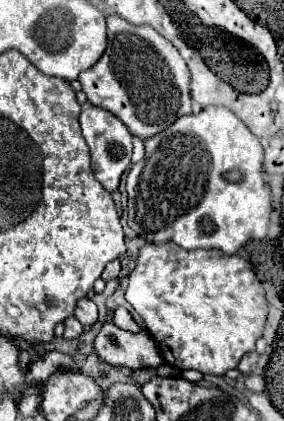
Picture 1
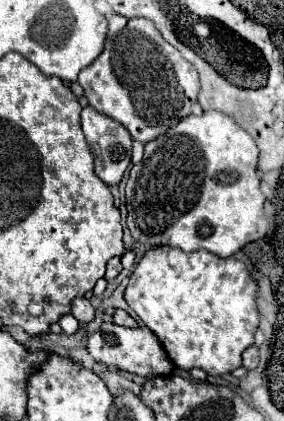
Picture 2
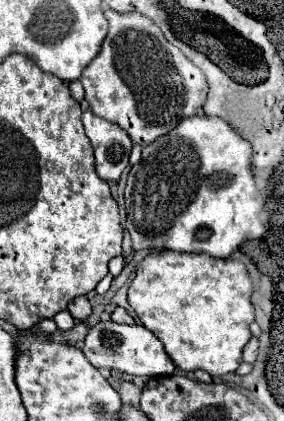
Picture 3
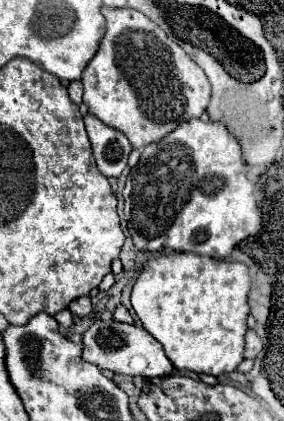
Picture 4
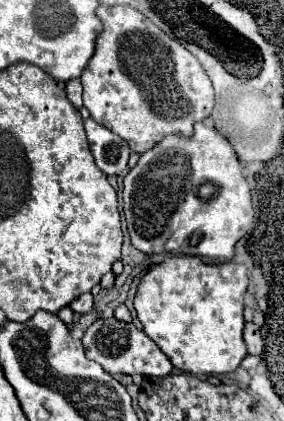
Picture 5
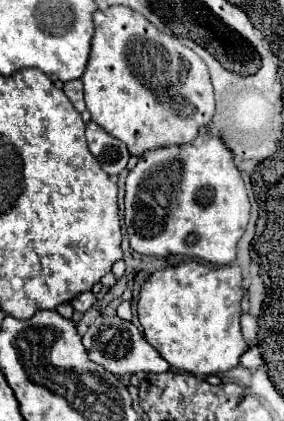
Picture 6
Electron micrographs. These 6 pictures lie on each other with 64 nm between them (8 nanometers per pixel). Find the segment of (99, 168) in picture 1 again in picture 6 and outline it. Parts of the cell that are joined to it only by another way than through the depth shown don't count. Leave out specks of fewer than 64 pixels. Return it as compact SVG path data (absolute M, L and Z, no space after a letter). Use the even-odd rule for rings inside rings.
M92 120L86 124L86 140L92 156L98 160L100 168L106 174L120 174L126 168L130 152L126 144L114 136L110 136L104 128L94 124Z

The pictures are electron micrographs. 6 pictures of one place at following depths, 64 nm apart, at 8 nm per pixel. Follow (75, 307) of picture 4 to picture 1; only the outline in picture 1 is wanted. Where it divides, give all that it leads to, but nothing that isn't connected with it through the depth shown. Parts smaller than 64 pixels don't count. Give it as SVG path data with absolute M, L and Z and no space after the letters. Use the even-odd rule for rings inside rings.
M84 298L84 300L78 300L78 306L76 306L74 316L76 316L84 326L92 326L92 324L98 320L98 308L96 308L96 304L94 304L90 298Z

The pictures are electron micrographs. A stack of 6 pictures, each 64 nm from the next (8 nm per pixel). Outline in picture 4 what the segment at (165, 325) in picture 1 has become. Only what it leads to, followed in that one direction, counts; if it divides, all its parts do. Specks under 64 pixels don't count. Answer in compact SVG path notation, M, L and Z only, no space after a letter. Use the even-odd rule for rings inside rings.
M162 254L144 262L132 288L130 302L148 330L166 350L178 370L228 374L244 360L244 336L248 330L248 266L216 260L200 254Z

